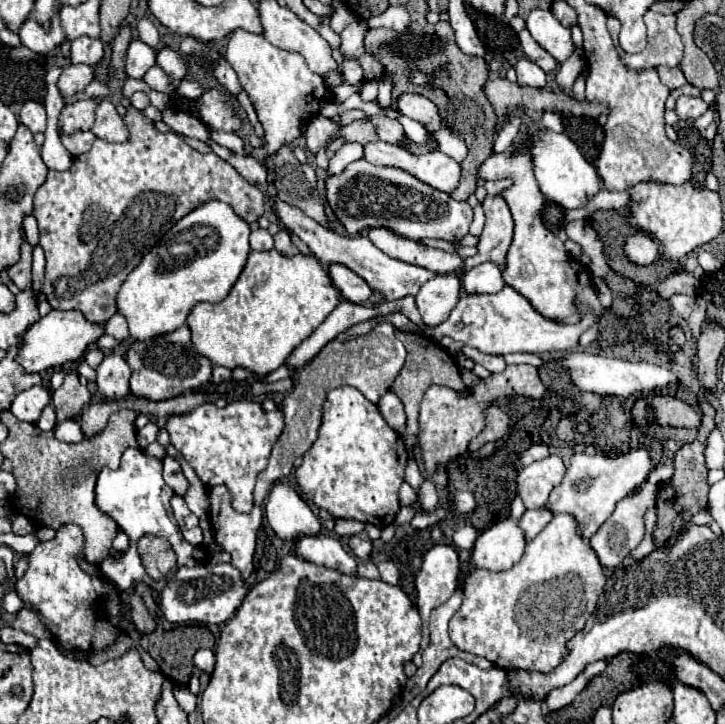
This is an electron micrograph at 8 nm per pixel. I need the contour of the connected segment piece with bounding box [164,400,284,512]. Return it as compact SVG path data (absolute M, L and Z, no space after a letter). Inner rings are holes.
M236 400L224 408L206 402L188 414L168 416L164 428L170 434L172 446L186 458L206 486L228 486L234 508L238 512L250 512L256 474L266 468L270 450L284 430L284 414L282 410L266 412L254 400Z

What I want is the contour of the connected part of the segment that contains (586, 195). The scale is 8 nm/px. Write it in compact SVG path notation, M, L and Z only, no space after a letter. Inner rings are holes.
M538 128L532 132L532 136L538 140L532 140L528 148L534 158L534 174L542 194L548 200L554 200L556 204L560 204L564 210L586 206L586 202L592 200L602 186L602 178L596 172L594 164L582 156L578 146L566 134L556 134L552 130Z

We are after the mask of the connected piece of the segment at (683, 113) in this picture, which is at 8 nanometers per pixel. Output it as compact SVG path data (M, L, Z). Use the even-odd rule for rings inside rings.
M680 96L676 102L676 114L682 120L696 120L708 110L708 104L700 96Z

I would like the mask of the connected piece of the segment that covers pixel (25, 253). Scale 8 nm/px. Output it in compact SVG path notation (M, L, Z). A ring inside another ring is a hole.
M22 230L20 234L22 234L20 260L8 268L8 276L10 276L10 280L12 280L20 290L24 290L24 288L28 288L30 282L32 282L32 246L28 244L24 230Z

